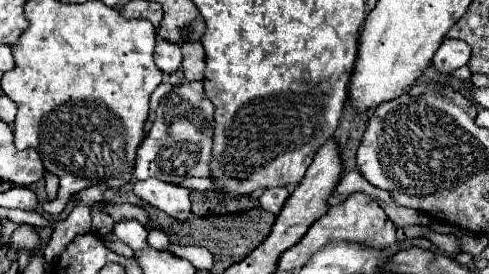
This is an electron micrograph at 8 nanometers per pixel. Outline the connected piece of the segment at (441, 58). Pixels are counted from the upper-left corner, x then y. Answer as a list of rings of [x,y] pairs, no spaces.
[[[445,39],[433,57],[433,67],[443,75],[451,75],[455,69],[467,65],[469,59],[471,59],[471,49],[465,41]]]

